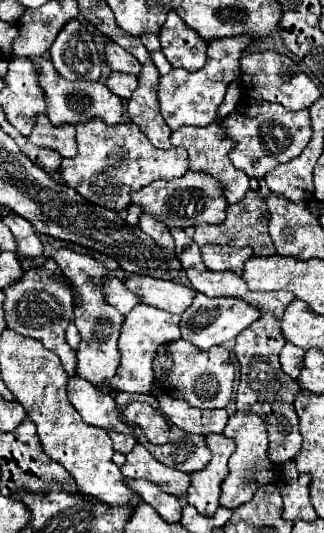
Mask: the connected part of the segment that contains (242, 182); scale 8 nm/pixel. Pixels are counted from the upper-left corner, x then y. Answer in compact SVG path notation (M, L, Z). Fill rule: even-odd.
M213 121L207 127L179 127L171 135L171 143L177 147L183 147L189 153L189 169L191 171L203 171L215 177L225 185L225 197L229 203L237 203L243 199L243 195L249 189L249 177L235 169L229 161L229 151L233 149L233 141L227 137L227 133L221 127L221 121Z

